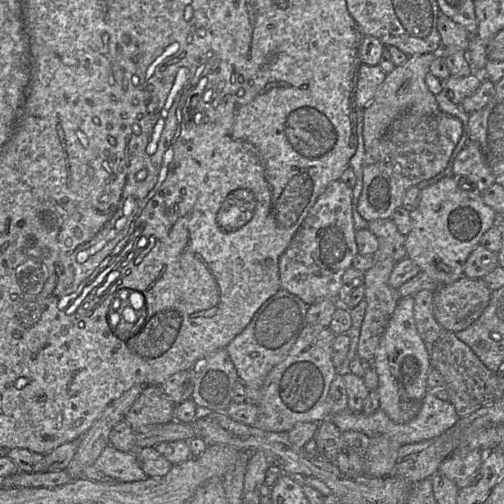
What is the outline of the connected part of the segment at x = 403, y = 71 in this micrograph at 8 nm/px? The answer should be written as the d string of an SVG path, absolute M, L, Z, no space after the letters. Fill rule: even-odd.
M436 53L409 56L406 62L396 66L386 74L384 81L378 86L371 102L364 107L363 137L364 147L369 149L385 134L391 123L406 111L423 114L435 114L440 111L435 95L427 88L425 77Z

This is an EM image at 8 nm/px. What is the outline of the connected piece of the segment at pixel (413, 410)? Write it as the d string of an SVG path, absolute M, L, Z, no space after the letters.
M413 296L402 297L390 318L376 351L374 363L378 374L379 408L395 423L406 423L420 411L423 399L428 391L427 377L431 366L430 346L421 338L417 331L414 318Z

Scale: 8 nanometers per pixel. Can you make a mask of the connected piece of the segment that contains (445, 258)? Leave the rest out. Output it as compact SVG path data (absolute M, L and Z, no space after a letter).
M449 176L420 192L420 201L418 206L410 211L410 218L411 230L405 236L407 257L439 285L447 285L464 276L464 265L469 254L479 244L483 234L497 223L499 216L484 203L481 193L476 190L462 190L454 176Z

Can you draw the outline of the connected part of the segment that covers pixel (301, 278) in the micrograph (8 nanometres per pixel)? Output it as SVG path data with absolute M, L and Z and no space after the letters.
M340 178L331 182L317 198L288 247L280 256L279 275L281 288L298 296L307 305L327 298L337 300L342 284L342 276L351 266L354 257L358 253L355 231L352 216L352 189Z

